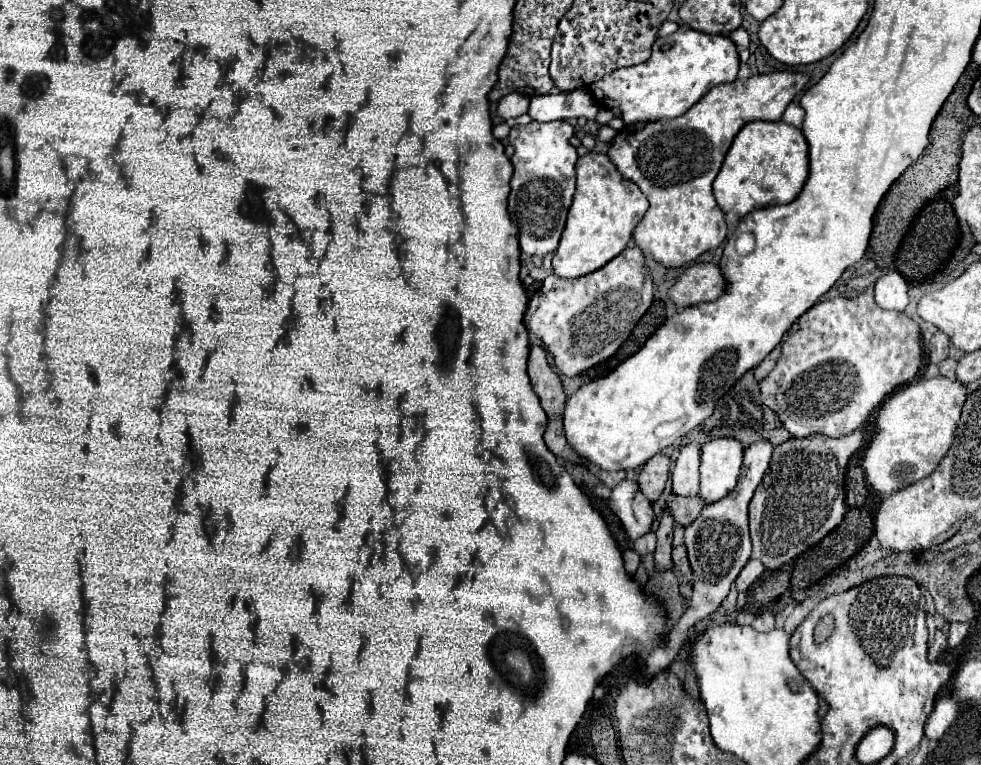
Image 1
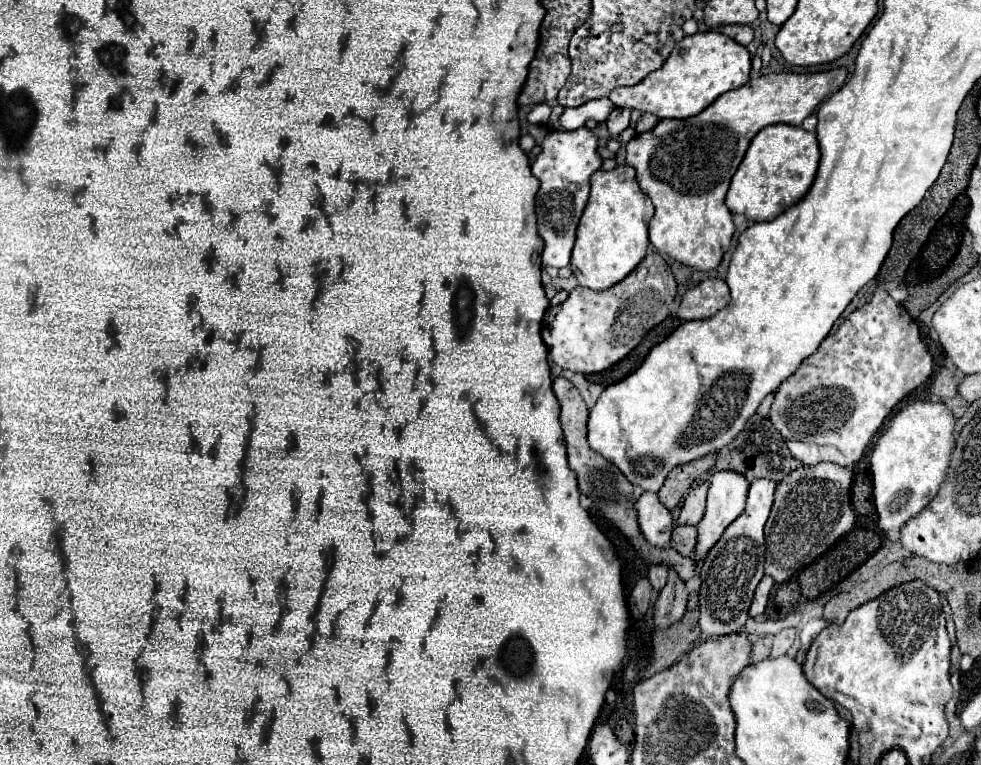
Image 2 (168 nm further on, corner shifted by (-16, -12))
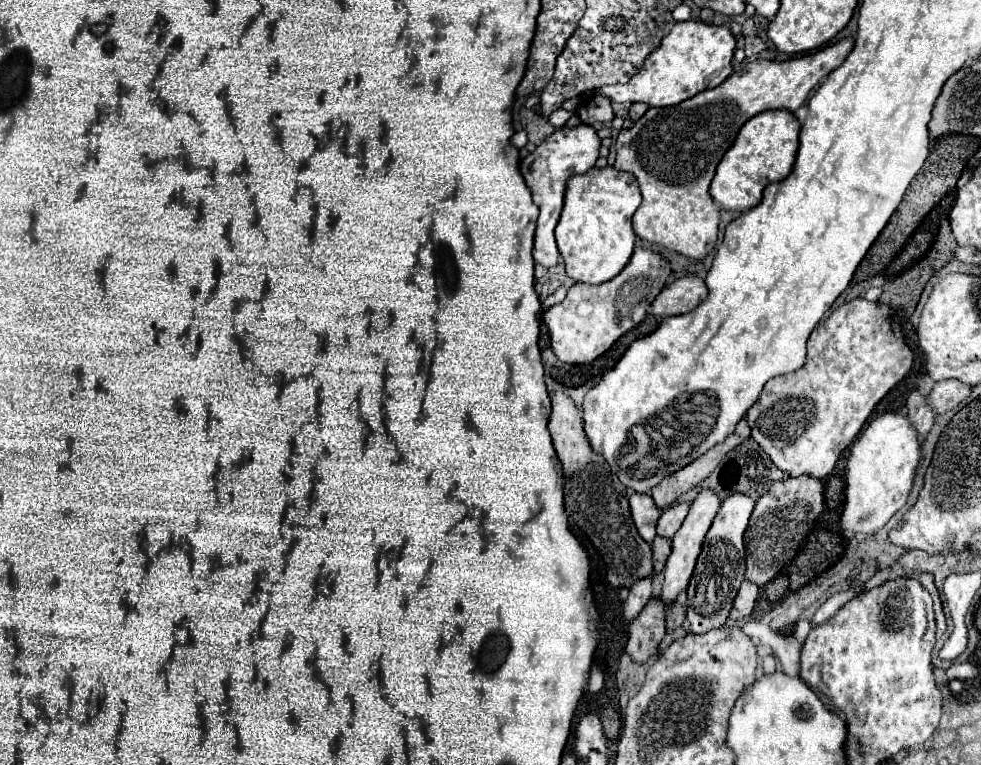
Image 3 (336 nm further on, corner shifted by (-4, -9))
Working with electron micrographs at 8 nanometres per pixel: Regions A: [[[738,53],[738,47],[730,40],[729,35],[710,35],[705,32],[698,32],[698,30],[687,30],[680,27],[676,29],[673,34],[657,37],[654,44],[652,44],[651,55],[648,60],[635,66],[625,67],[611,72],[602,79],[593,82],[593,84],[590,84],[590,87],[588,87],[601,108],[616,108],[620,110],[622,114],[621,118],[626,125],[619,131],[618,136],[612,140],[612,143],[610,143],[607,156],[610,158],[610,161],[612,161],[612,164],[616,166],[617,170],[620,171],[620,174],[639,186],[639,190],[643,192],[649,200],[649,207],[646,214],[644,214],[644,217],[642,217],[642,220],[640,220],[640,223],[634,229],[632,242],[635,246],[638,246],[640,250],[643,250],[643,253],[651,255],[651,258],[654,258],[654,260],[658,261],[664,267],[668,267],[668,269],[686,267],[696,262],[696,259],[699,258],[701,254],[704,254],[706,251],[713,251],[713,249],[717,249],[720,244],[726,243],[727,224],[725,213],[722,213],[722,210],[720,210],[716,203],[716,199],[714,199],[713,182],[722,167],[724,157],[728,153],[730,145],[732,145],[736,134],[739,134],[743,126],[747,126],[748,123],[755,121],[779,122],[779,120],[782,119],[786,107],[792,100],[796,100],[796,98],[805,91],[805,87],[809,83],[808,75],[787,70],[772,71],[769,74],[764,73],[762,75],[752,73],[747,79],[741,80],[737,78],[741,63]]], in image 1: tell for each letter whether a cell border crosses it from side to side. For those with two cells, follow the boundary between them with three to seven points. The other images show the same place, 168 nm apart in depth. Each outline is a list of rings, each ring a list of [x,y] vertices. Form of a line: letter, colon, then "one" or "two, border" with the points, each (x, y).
A: two, border (737, 78), (712, 87), (677, 117), (634, 122), (625, 126)

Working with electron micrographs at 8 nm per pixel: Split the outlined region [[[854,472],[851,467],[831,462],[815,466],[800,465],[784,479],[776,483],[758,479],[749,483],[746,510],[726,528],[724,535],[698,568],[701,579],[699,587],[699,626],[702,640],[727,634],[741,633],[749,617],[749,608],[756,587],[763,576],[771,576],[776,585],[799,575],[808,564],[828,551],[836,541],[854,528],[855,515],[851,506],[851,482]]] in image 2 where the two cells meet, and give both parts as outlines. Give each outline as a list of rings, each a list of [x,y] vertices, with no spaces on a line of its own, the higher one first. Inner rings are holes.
[[[820,462],[815,466],[800,465],[777,483],[773,506],[764,527],[764,575],[771,576],[776,585],[799,575],[854,528],[855,515],[851,506],[853,477],[851,467]]]
[[[758,479],[749,483],[746,510],[726,528],[724,535],[711,548],[698,568],[701,579],[699,626],[702,640],[741,633],[748,620],[756,587],[765,576],[764,527],[773,506],[776,486],[777,483],[769,479]]]

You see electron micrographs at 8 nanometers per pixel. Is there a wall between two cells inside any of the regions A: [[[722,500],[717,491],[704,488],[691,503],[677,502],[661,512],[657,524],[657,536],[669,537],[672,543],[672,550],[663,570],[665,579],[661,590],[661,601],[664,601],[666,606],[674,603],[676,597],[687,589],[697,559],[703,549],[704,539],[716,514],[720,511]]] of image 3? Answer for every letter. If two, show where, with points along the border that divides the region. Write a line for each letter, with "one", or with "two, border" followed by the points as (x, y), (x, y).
A: two, border (690, 503), (681, 525), (671, 538)

